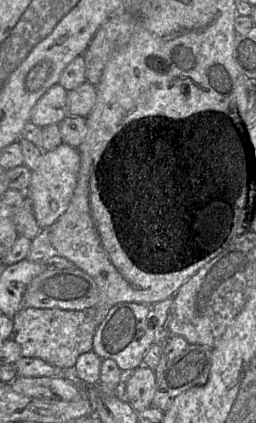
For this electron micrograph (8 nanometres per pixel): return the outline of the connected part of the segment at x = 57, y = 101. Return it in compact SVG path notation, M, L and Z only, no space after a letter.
M55 84L36 102L31 110L29 122L42 128L58 124L67 116L67 90Z

